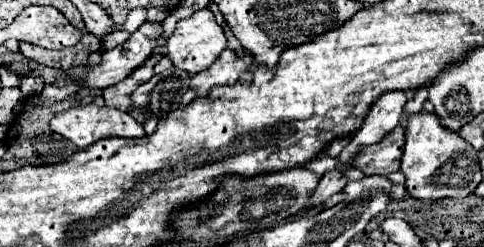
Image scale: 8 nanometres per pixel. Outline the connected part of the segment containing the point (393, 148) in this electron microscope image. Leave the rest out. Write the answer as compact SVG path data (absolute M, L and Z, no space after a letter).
M396 127L384 141L364 147L356 157L356 167L366 175L390 175L400 169L400 157L404 151L404 127Z

